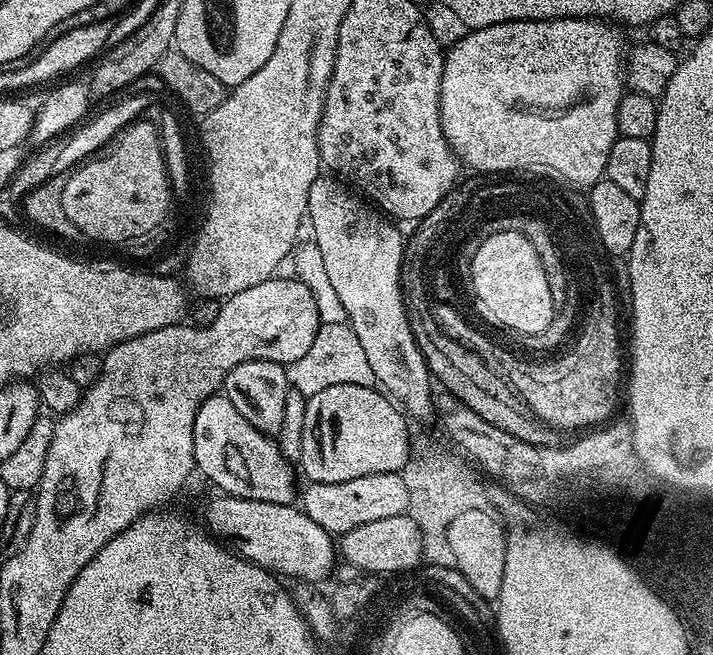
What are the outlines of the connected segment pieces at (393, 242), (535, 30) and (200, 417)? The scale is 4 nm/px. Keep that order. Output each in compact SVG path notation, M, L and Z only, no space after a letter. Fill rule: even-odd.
M322 174L314 182L314 186L310 186L306 216L310 224L312 220L314 234L312 236L315 244L322 252L323 263L331 285L334 286L335 293L346 308L347 323L351 324L354 334L358 334L358 342L362 342L362 350L376 375L376 384L397 405L402 406L409 417L428 416L432 412L434 377L428 371L428 364L422 358L422 350L418 350L418 342L410 330L410 322L406 318L404 309L404 299L400 293L400 267L404 261L406 236L395 228L397 225L391 219L385 218L375 207L365 203L347 183L344 185L339 182L344 183L335 175Z
M562 18L561 20L507 20L504 24L495 24L494 26L486 26L485 28L473 28L465 31L464 37L457 42L453 48L447 49L444 58L444 73L442 74L442 90L440 91L440 121L442 122L442 130L444 137L447 138L448 144L456 153L461 165L472 167L471 171L476 174L516 174L519 168L549 168L553 172L551 175L557 181L563 182L568 186L575 186L580 190L587 190L593 184L605 179L604 171L606 170L606 158L610 158L610 146L614 146L618 135L618 106L620 99L626 94L626 81L623 74L623 67L626 63L626 44L624 48L624 36L619 32L621 29L615 23L602 20L599 18Z
M223 394L203 400L194 414L194 462L195 471L201 472L223 495L275 504L292 504L295 496L297 499L297 473L283 457L277 441L250 426Z

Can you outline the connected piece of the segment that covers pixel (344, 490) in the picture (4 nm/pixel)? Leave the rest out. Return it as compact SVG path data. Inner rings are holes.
M398 472L390 474L366 474L366 478L350 478L350 482L330 482L329 484L307 485L308 489L303 489L302 507L304 513L310 518L310 522L318 522L322 530L333 534L343 534L354 530L354 526L363 526L365 522L379 522L382 518L394 518L395 516L405 515L408 511L410 502L410 492L403 475Z

